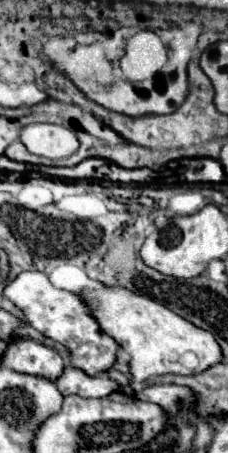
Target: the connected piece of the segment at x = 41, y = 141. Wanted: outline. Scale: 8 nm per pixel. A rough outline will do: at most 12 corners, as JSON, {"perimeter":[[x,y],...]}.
{"perimeter":[[30,124],[22,144],[36,156],[68,158],[78,138],[58,124]]}

